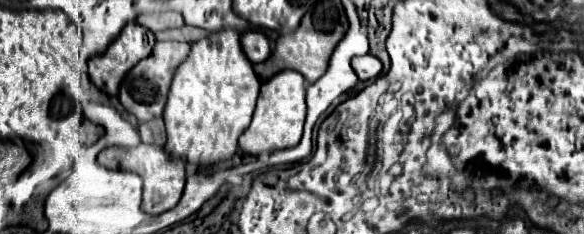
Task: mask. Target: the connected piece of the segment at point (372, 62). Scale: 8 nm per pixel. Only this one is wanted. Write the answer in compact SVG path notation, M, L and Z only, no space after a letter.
M373 55L355 57L355 59L351 61L351 65L353 65L353 69L355 69L355 73L357 73L357 77L359 77L361 81L375 79L375 77L379 77L379 73L381 73L381 61L379 61L377 57L373 57Z

